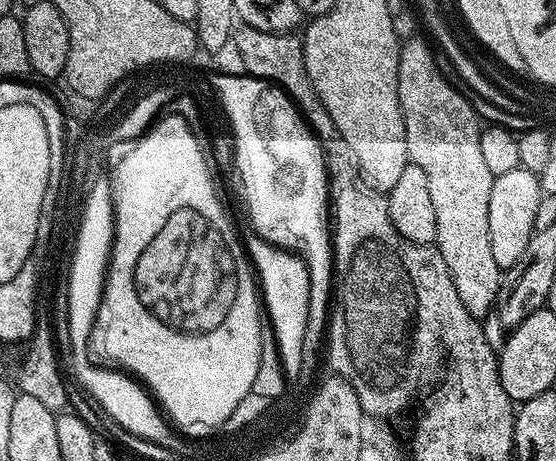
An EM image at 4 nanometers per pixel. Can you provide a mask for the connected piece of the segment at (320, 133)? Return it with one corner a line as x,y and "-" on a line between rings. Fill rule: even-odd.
241,26
235,32
237,52
245,63
244,71
250,76
260,76
282,88
289,95
289,99
297,105
298,112
305,117
305,123
313,130
314,136
327,146
330,153
346,151
343,134
339,134
339,126
335,126
327,106
319,98
315,86
311,86
311,78
307,74
305,55
301,49
303,40
300,35
283,32
264,32
258,28
-
330,148
330,149
329,149

